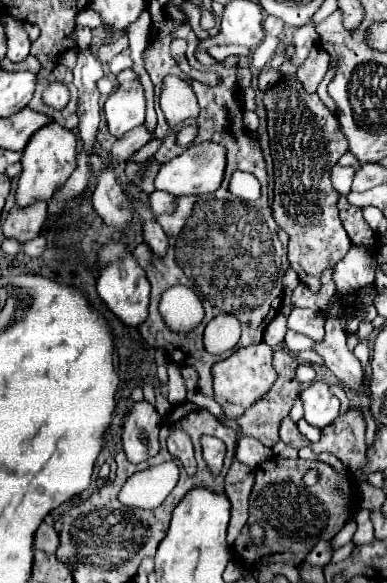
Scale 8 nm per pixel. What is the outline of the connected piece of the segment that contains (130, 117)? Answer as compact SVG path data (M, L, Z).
M138 80L122 82L104 104L110 134L122 138L128 130L144 122L144 92Z

